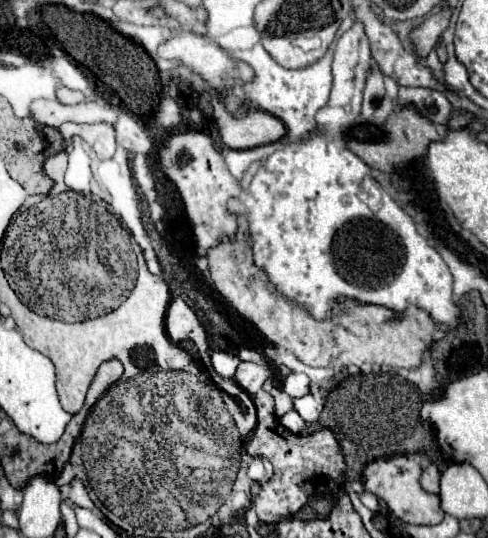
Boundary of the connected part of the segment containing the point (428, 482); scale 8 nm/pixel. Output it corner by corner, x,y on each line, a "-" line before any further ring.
430,463
430,467
424,469
420,483
422,483
422,487
424,487
426,491
430,491
430,493
438,493
438,481
440,481
438,465
436,465
436,463

